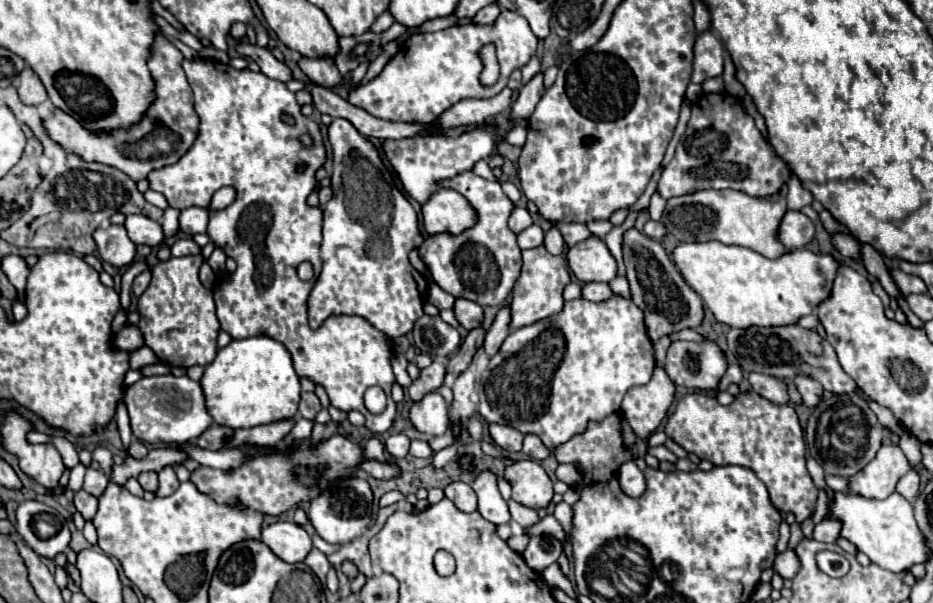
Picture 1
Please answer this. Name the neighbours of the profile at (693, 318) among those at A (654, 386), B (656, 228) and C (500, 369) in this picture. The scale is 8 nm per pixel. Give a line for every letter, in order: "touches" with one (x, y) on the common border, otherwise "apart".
A: apart
B: touches (650, 237)
C: touches (643, 320)

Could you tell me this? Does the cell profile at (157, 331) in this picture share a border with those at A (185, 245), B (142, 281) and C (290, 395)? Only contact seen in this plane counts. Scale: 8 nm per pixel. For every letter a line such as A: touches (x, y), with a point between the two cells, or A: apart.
A: touches (185, 255)
B: touches (149, 283)
C: touches (213, 359)

